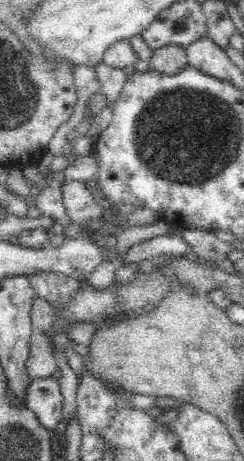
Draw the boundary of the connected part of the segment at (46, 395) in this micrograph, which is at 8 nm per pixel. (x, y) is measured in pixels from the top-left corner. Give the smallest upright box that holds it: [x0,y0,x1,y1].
[26,377,63,432]

